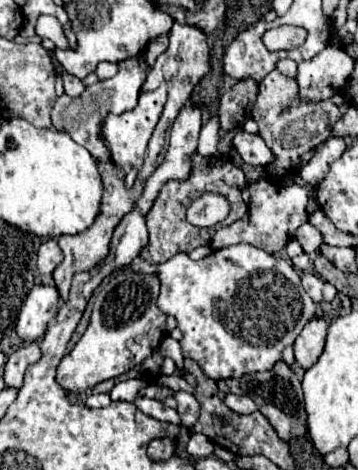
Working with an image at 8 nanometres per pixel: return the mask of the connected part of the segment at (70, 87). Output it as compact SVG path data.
M62 73L61 77L64 78L64 90L68 96L80 96L84 92L84 82L76 76L70 75L68 73Z

